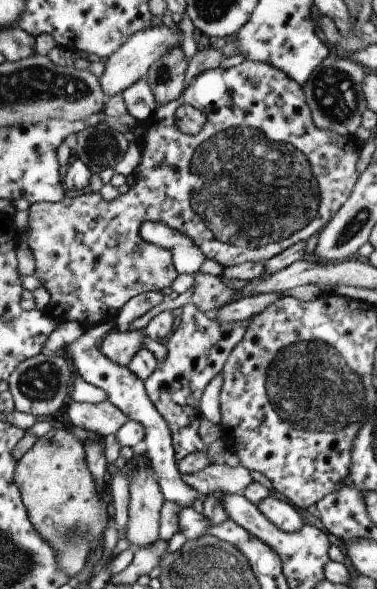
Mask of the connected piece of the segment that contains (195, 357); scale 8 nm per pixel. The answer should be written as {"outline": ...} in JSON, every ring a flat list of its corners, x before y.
{"outline":[[192,301,182,307,180,323,166,341,169,349,167,359,160,362,157,371,144,381,149,399,169,424,177,461,206,449,199,435,200,419,204,417,202,395,207,385,222,373,232,350,247,335,249,325,251,319,229,323,213,321,208,313,201,311]]}

